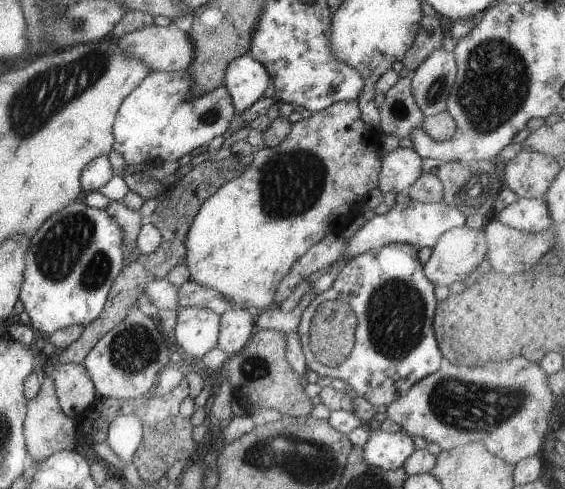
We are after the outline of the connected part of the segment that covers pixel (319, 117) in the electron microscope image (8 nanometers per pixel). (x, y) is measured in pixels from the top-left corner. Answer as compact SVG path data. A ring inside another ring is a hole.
M340 101L330 105L324 110L312 113L309 118L299 120L290 124L289 131L275 147L264 147L254 150L253 160L236 178L229 180L220 188L217 188L199 208L192 222L189 224L185 238L185 255L183 265L189 273L189 281L201 287L209 288L218 293L225 301L232 303L235 307L249 308L263 311L274 305L274 295L279 282L289 273L293 264L307 252L311 246L325 238L327 234L336 235L343 226L347 226L351 220L358 216L363 200L366 200L370 190L377 187L380 161L377 157L381 133L375 132L373 128L361 120L358 104L355 101Z

